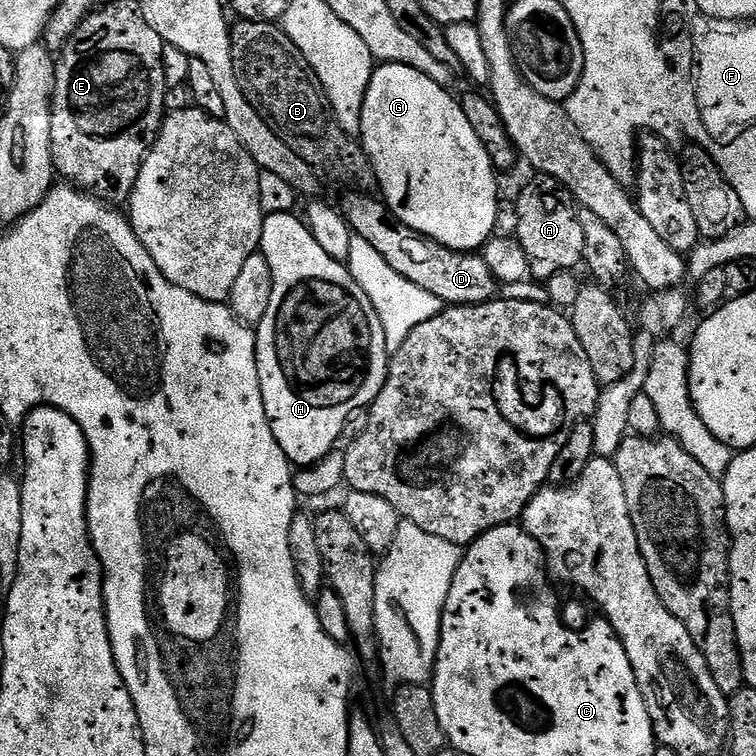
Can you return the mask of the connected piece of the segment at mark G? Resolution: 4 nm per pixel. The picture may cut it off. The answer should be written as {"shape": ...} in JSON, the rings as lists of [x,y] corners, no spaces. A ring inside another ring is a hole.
{"shape":[[[380,64],[373,71],[372,81],[366,90],[366,102],[362,106],[362,122],[360,123],[359,139],[363,143],[365,154],[372,161],[372,169],[376,172],[376,184],[378,188],[384,191],[382,193],[384,203],[390,206],[390,210],[403,224],[410,226],[415,232],[420,233],[421,236],[426,236],[430,240],[436,240],[447,248],[453,248],[455,252],[476,252],[477,250],[483,249],[484,245],[492,239],[494,233],[497,231],[498,217],[502,212],[502,194],[496,189],[498,170],[492,164],[492,159],[486,150],[486,146],[482,146],[482,142],[478,138],[474,126],[460,108],[457,97],[455,95],[452,97],[452,95],[453,93],[449,89],[438,86],[438,82],[426,78],[426,74],[422,74],[410,66]]]}

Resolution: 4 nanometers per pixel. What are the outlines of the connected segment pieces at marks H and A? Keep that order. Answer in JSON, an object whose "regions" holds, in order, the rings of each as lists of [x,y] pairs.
{"regions":[[[[292,212],[265,215],[260,252],[266,262],[270,262],[270,272],[274,274],[270,310],[266,310],[266,318],[262,318],[255,329],[262,400],[274,438],[293,465],[316,464],[337,447],[350,413],[373,404],[388,381],[390,351],[386,334],[377,310],[351,276],[347,263],[330,258],[330,254],[318,246],[318,238],[314,238],[301,217],[299,220]]],[[[533,175],[533,180],[515,197],[518,210],[518,228],[515,239],[528,255],[532,276],[537,281],[548,282],[551,276],[559,274],[563,268],[581,267],[584,258],[586,237],[582,235],[580,208],[571,190],[564,188],[553,176]]]]}

